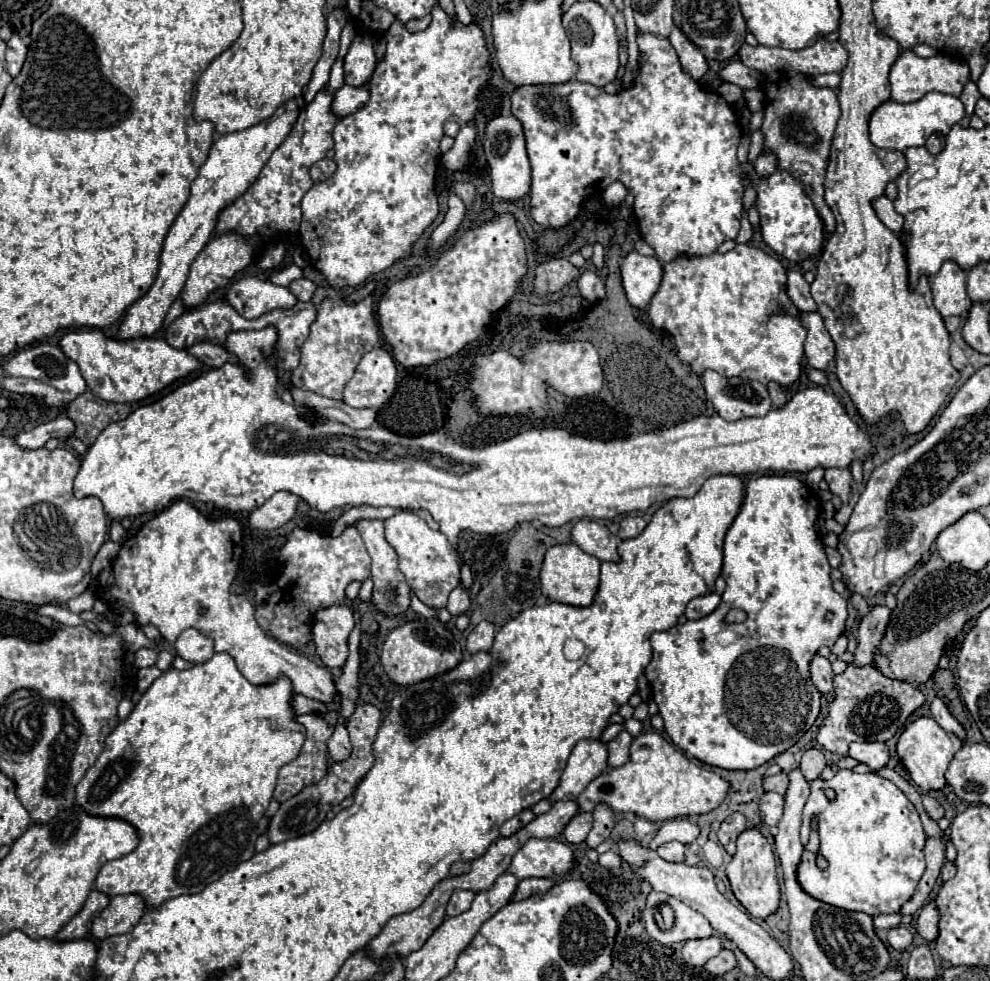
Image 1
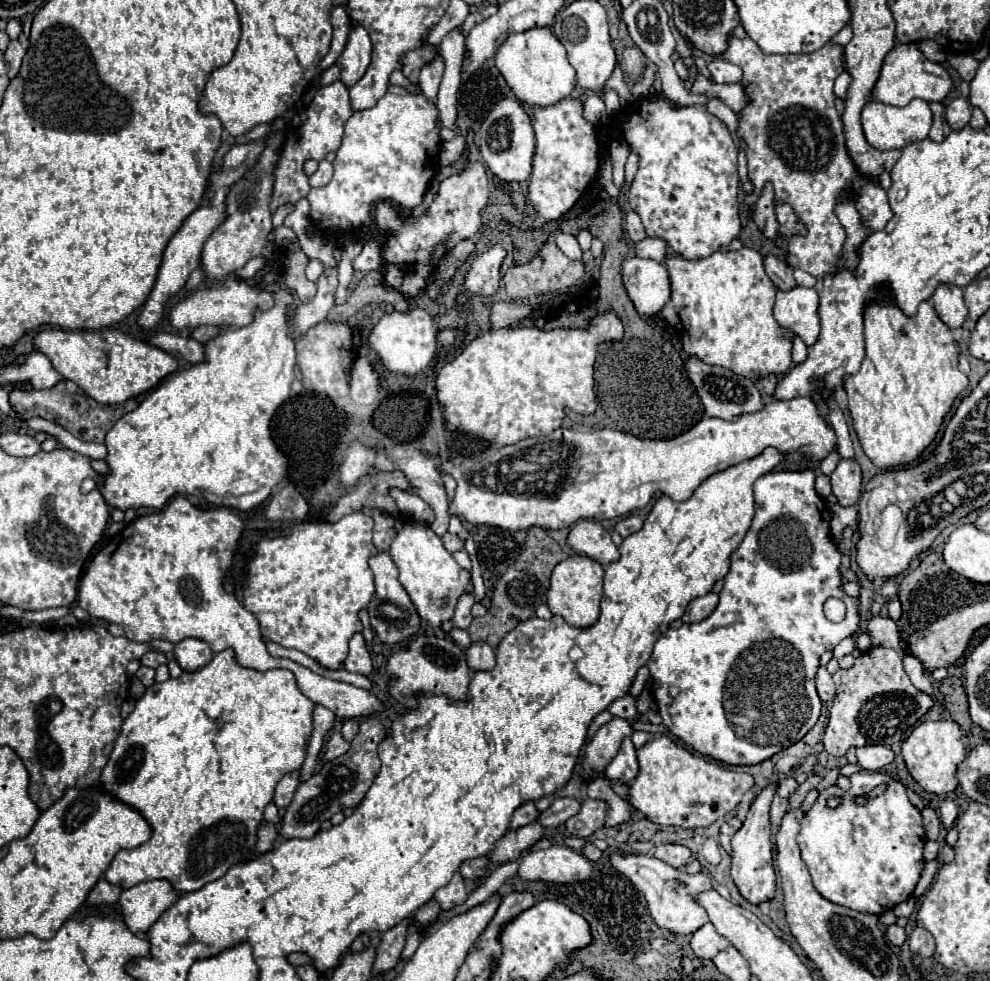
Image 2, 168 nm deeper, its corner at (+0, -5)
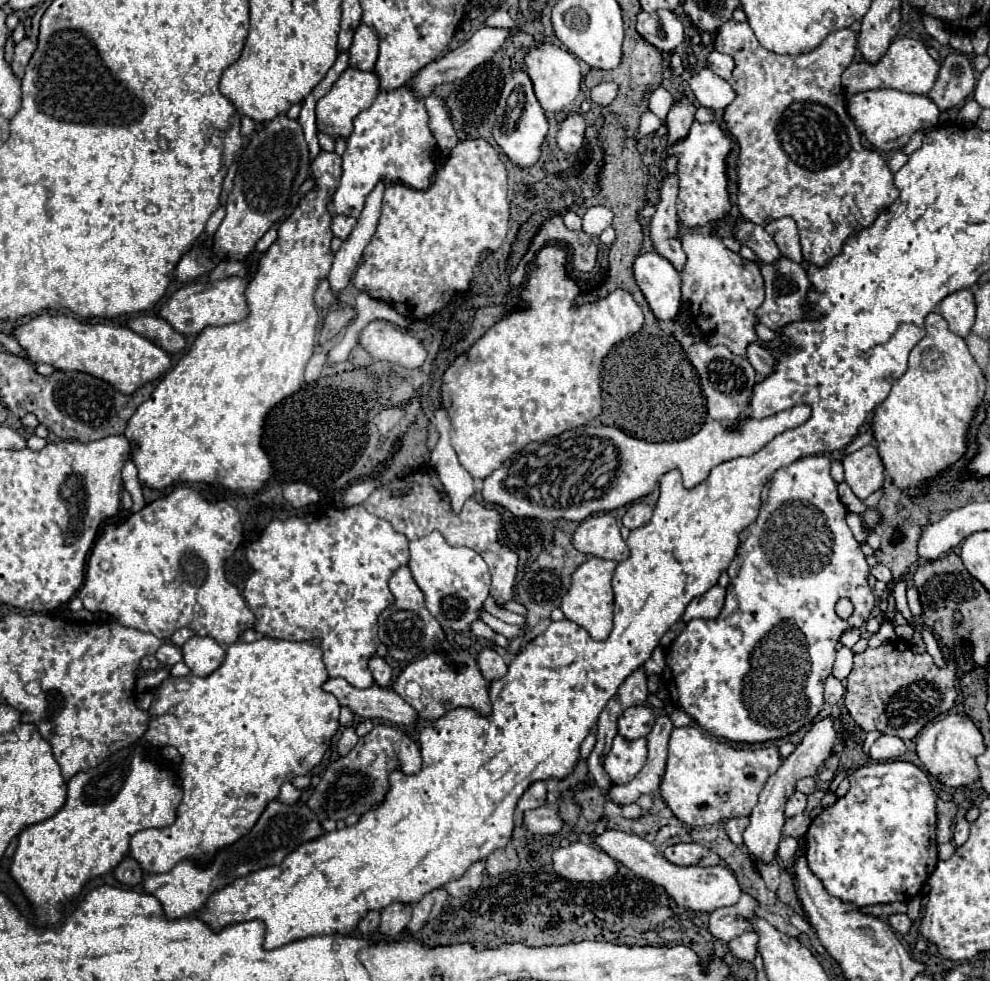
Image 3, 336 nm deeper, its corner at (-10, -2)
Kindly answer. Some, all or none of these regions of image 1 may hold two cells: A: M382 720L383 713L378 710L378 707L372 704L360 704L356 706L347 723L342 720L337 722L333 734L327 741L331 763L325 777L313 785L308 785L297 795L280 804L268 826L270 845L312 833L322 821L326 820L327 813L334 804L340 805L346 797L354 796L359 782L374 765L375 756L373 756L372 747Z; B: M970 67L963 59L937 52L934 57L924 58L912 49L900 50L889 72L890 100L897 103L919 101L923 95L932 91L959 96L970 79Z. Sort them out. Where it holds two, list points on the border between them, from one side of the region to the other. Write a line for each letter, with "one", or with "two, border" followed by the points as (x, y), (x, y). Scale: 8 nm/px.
A: two, border (344, 723), (349, 735), (351, 751), (346, 758), (331, 762)
B: one

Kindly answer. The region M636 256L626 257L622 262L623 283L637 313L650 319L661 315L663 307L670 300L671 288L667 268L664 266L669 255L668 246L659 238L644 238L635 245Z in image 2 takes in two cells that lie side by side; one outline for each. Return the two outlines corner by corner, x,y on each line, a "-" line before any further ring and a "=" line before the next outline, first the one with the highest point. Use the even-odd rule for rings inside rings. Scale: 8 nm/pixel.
644,238
635,245
635,252
640,258
656,260
660,263
665,263
669,255
668,246
665,241
659,238
=
637,255
626,257
622,263
623,283
637,313
647,319
661,315
671,294
664,263

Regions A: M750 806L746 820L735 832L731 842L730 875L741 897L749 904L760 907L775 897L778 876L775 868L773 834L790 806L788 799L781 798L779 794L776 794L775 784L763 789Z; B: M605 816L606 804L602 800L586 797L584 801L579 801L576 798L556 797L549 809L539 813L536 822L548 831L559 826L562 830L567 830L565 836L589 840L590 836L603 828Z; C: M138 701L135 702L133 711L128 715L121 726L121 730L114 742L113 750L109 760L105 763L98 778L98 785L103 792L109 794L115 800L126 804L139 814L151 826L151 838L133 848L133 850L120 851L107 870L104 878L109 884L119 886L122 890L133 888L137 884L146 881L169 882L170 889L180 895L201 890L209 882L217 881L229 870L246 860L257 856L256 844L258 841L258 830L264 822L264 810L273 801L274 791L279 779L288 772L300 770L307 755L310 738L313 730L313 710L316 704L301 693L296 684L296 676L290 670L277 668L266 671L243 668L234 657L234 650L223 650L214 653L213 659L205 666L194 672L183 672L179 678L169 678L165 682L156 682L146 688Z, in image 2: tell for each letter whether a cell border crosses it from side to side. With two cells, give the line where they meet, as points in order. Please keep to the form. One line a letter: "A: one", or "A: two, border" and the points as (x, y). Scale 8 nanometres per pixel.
A: two, border (775, 793), (769, 806), (769, 824), (773, 829)
B: two, border (582, 801), (580, 810), (561, 826)
C: one

